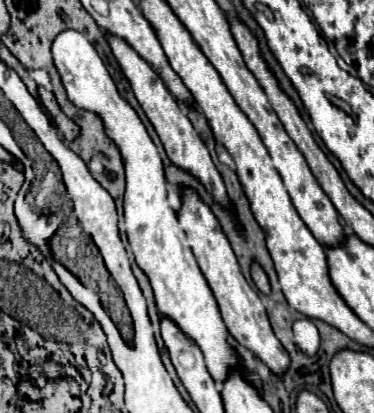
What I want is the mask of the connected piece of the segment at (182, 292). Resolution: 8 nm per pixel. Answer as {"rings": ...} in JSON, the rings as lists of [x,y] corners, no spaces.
{"rings":[[[74,29],[60,31],[52,43],[52,59],[68,99],[76,107],[92,111],[102,119],[106,135],[116,143],[122,155],[126,169],[126,195],[124,195],[126,235],[138,267],[150,279],[160,313],[170,317],[192,341],[196,341],[196,345],[204,353],[210,375],[214,377],[214,381],[222,383],[226,379],[228,367],[236,365],[236,351],[230,343],[230,335],[220,317],[216,299],[194,259],[186,233],[182,231],[176,219],[176,211],[168,205],[164,165],[156,145],[152,143],[138,113],[118,93],[94,45],[82,33]]]}

